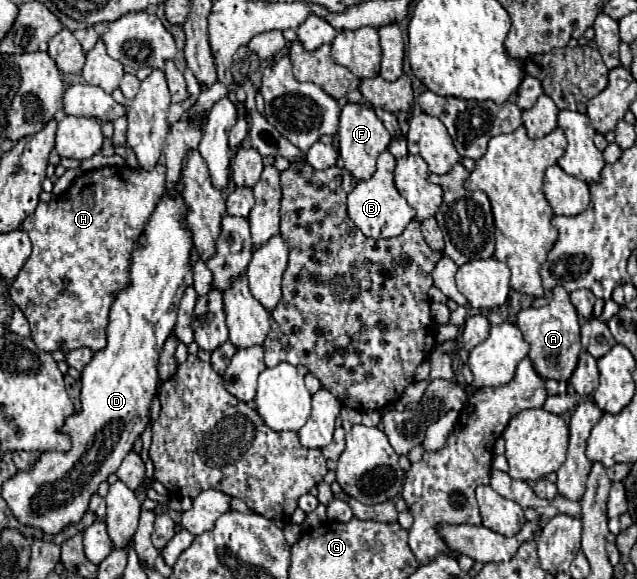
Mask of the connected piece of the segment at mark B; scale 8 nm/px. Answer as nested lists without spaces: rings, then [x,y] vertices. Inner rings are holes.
[[[388,151],[380,153],[374,175],[368,181],[358,181],[354,191],[348,195],[348,217],[366,237],[372,237],[372,239],[398,237],[416,215],[412,213],[412,207],[408,205],[408,201],[394,187],[394,177],[392,177],[394,167],[396,167],[394,155],[390,155]]]

